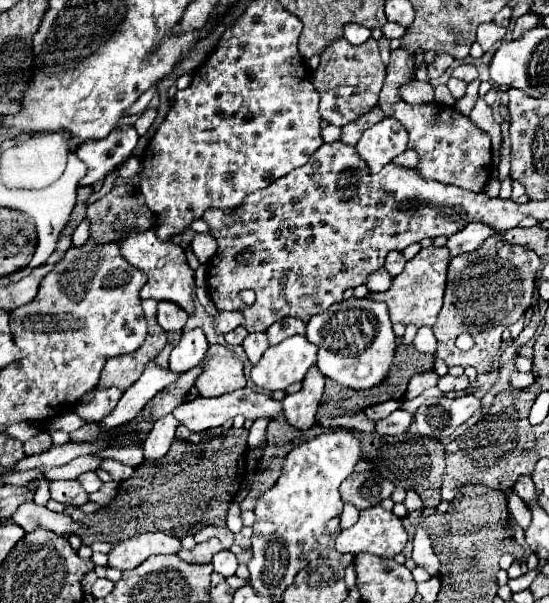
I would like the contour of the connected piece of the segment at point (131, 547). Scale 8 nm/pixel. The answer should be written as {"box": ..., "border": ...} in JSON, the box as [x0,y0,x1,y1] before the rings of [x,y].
{"box":[108,531,182,571],"border":[[[160,531],[156,533],[140,533],[126,541],[120,541],[114,545],[114,549],[108,553],[108,565],[128,571],[144,563],[150,555],[156,553],[178,553],[182,549],[180,539],[172,535],[164,535]]]}

